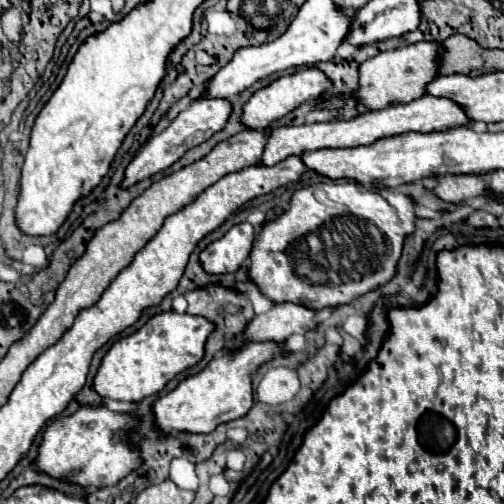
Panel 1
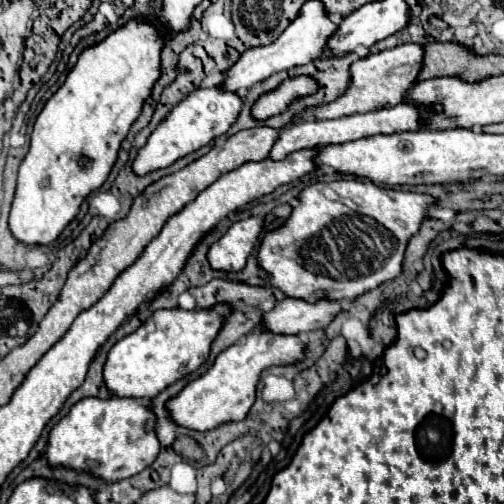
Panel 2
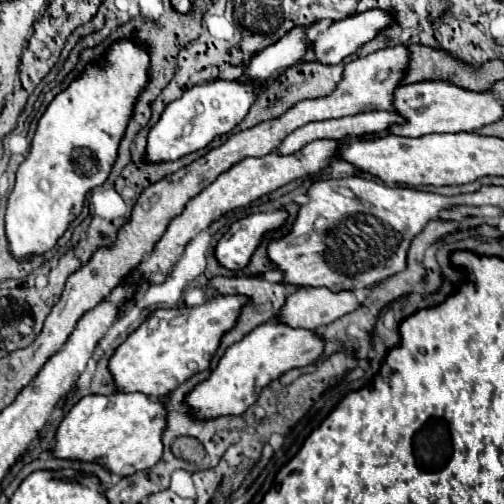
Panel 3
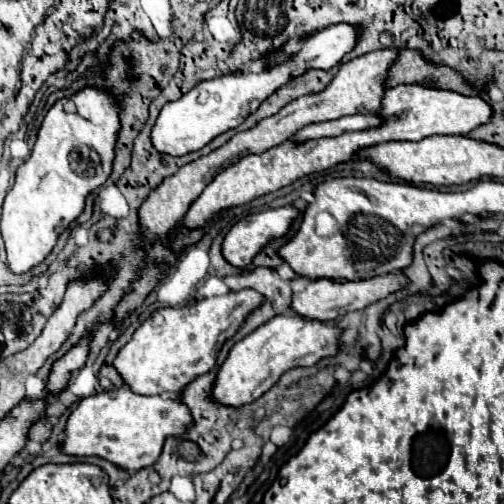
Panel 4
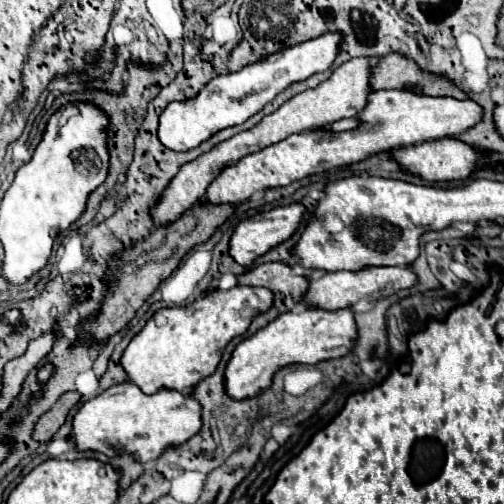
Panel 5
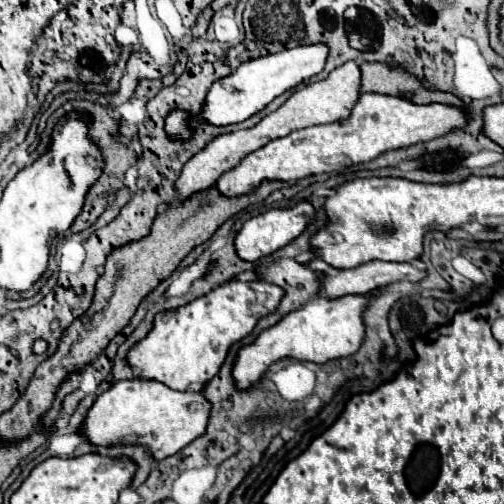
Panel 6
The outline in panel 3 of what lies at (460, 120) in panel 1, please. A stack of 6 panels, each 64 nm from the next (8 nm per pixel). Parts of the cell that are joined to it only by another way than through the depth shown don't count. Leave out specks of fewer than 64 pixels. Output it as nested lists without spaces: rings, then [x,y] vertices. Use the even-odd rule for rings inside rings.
[[[388,110],[388,112],[364,112],[356,116],[344,116],[340,120],[308,122],[290,132],[276,148],[276,154],[288,156],[314,140],[348,140],[366,134],[382,134],[388,132],[392,124],[404,124],[404,116],[400,116],[400,112]]]

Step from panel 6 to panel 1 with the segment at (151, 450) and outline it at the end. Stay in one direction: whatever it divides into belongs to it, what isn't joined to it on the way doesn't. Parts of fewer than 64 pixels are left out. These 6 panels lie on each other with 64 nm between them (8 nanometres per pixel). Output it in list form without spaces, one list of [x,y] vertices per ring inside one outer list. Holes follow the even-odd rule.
[[[80,406],[76,414],[56,418],[44,430],[36,456],[38,472],[82,488],[104,488],[116,484],[140,466],[138,448],[130,446],[126,438],[134,424],[136,418],[132,414],[110,412],[104,406]]]

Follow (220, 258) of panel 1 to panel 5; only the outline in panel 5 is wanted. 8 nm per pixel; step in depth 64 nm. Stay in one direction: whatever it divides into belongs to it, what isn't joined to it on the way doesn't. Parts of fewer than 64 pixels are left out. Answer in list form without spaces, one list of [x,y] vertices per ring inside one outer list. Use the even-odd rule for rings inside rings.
[[[288,204],[288,206],[278,206],[278,208],[272,208],[268,212],[260,212],[252,218],[246,218],[242,220],[232,236],[230,236],[230,244],[228,244],[228,252],[232,256],[234,262],[238,262],[240,266],[252,266],[252,262],[262,256],[264,252],[268,252],[270,248],[278,246],[280,242],[288,240],[294,230],[298,228],[300,220],[302,220],[302,214],[304,214],[304,206],[302,204]]]

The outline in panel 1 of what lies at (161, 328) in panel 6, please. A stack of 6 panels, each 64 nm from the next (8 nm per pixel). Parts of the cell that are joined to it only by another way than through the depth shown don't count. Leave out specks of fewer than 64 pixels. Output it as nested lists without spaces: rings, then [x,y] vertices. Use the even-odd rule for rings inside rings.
[[[172,310],[156,314],[138,332],[112,344],[94,376],[94,390],[102,398],[122,402],[140,402],[160,392],[176,374],[202,360],[204,342],[212,330],[214,326],[202,316],[176,314]]]

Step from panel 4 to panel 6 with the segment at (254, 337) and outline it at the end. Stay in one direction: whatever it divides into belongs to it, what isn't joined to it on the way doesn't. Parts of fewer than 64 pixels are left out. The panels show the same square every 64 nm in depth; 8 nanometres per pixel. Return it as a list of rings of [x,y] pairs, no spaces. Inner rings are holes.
[[[322,294],[312,298],[302,310],[294,310],[280,324],[266,328],[256,336],[252,344],[246,344],[238,350],[236,364],[232,366],[232,376],[236,376],[236,388],[256,386],[268,372],[268,368],[282,360],[294,358],[300,362],[328,362],[354,354],[364,340],[362,324],[362,304],[366,296],[344,296],[330,300]]]

